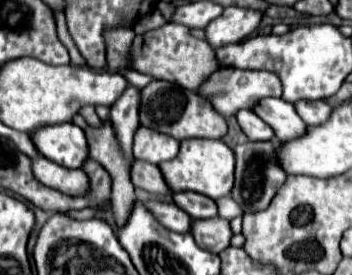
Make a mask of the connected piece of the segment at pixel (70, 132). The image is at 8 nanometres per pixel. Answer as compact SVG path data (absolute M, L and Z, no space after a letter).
M75 124L45 126L37 130L31 138L45 158L65 168L83 168L85 160L89 158L85 132Z

